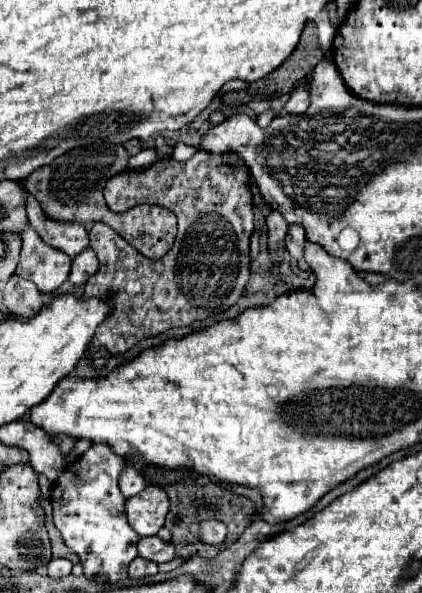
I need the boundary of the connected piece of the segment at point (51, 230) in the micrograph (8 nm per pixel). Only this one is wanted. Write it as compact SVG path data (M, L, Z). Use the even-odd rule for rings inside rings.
M26 194L26 214L28 222L38 228L40 238L56 248L66 252L68 256L78 256L82 250L88 248L88 230L82 224L66 224L66 222L50 222L44 214L38 202L34 200L32 194Z

